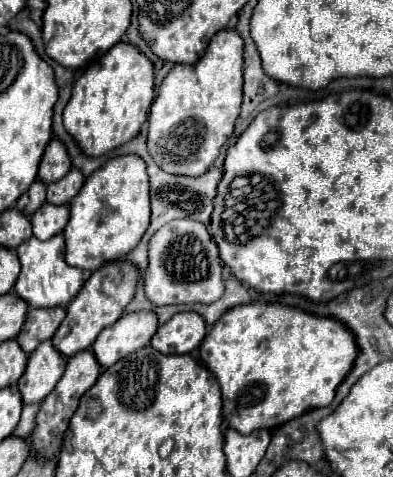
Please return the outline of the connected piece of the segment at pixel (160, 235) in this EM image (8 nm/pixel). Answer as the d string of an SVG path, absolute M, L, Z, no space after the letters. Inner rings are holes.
M190 218L164 224L150 240L150 262L142 286L154 306L216 302L224 294L222 260L208 228L202 222Z

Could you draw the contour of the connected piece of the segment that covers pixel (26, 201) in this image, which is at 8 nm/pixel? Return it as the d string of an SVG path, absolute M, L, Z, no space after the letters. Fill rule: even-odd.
M36 180L36 182L30 186L30 190L24 192L24 194L18 198L16 208L30 216L30 214L36 212L44 202L46 202L46 184L44 184L42 180Z

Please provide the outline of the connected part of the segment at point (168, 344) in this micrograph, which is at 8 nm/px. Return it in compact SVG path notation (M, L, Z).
M180 312L160 324L150 344L162 354L190 354L202 344L206 332L206 322L198 312Z

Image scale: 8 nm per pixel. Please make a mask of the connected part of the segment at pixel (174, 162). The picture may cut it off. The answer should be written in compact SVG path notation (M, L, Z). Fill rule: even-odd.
M220 30L212 36L206 54L196 64L176 64L158 88L148 118L148 152L154 162L170 174L200 176L208 172L220 154L220 148L234 134L234 122L240 114L244 88L244 40L236 30Z

